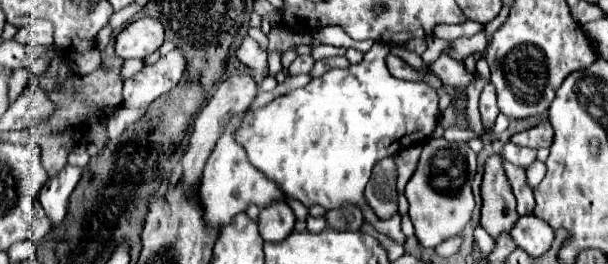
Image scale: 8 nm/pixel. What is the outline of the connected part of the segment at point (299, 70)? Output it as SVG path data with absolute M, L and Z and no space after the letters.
M306 54L306 56L298 56L298 58L290 64L288 72L290 72L290 76L298 76L298 74L306 74L312 66L314 66L314 58Z

